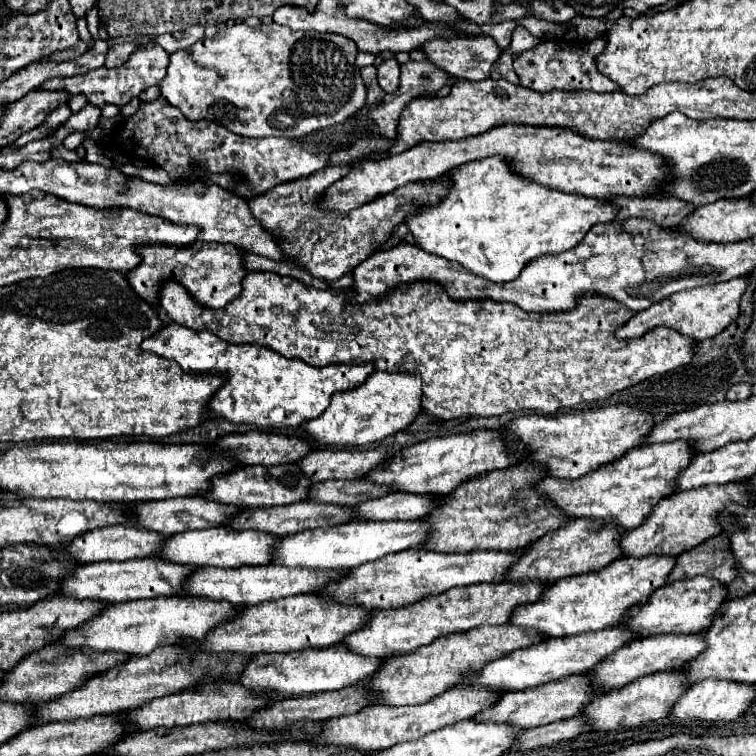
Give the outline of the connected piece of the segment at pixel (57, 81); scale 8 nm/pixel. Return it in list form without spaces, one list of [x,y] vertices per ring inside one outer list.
[[[149,43],[145,47],[139,47],[135,49],[127,63],[123,63],[121,67],[115,67],[115,69],[107,69],[107,67],[99,67],[99,69],[93,69],[91,73],[85,73],[85,75],[75,75],[75,77],[53,77],[53,79],[47,79],[39,89],[63,89],[65,93],[69,95],[85,95],[87,101],[95,107],[103,107],[103,105],[117,105],[117,107],[123,107],[127,105],[133,97],[139,97],[141,91],[145,91],[147,87],[151,85],[159,85],[161,79],[165,77],[167,73],[167,65],[169,65],[169,53],[157,45],[157,43]]]

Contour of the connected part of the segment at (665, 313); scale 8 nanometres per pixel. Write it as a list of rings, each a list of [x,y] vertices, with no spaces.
[[[747,277],[741,279],[731,279],[725,283],[715,283],[715,285],[703,285],[703,287],[695,287],[695,289],[687,289],[683,293],[675,293],[655,305],[651,305],[651,309],[639,311],[635,317],[631,317],[619,331],[617,337],[641,337],[643,333],[663,325],[669,329],[675,329],[687,337],[693,337],[697,341],[705,341],[709,337],[715,337],[717,333],[721,333],[731,321],[735,321],[741,315],[739,309],[739,301],[743,297],[743,293],[747,291]]]

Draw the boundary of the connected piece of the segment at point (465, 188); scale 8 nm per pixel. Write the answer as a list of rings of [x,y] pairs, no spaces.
[[[499,157],[471,161],[459,169],[453,169],[451,189],[437,207],[425,207],[411,215],[415,209],[405,205],[403,211],[409,213],[405,223],[415,235],[419,247],[447,261],[455,261],[493,283],[513,281],[529,261],[545,253],[559,253],[575,247],[593,225],[613,221],[615,217],[615,205],[607,205],[607,199],[559,193],[557,189],[535,185],[535,181],[523,181],[523,177],[515,177],[515,173],[507,169],[507,161],[499,161]]]

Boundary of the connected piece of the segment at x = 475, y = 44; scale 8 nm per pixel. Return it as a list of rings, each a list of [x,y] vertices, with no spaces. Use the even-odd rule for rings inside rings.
[[[459,35],[459,37],[435,37],[427,43],[423,43],[419,47],[425,55],[427,61],[431,61],[433,65],[441,67],[443,71],[459,77],[459,79],[467,79],[467,81],[483,81],[489,77],[491,65],[497,61],[497,57],[501,55],[501,49],[497,47],[493,37],[487,35],[477,35],[477,37],[467,37],[467,35]]]

